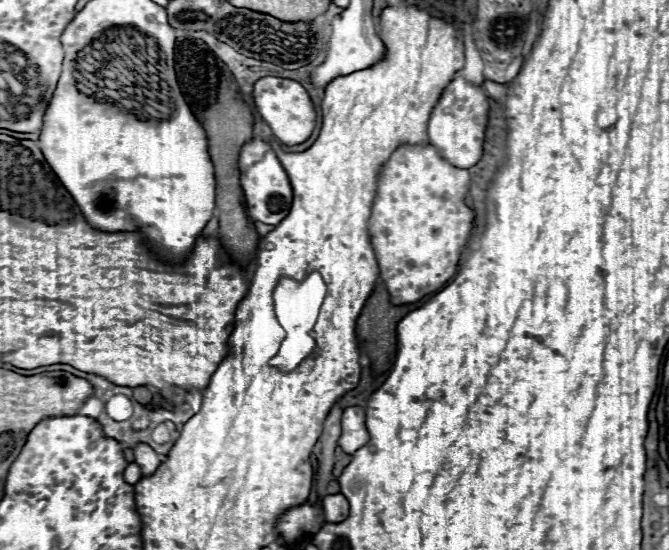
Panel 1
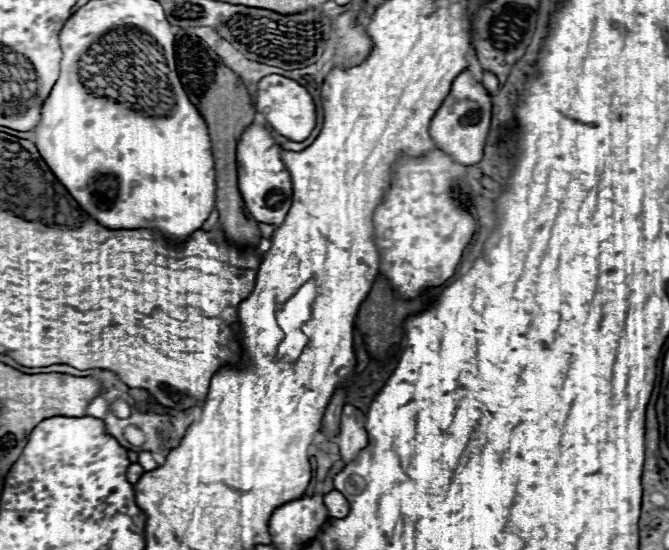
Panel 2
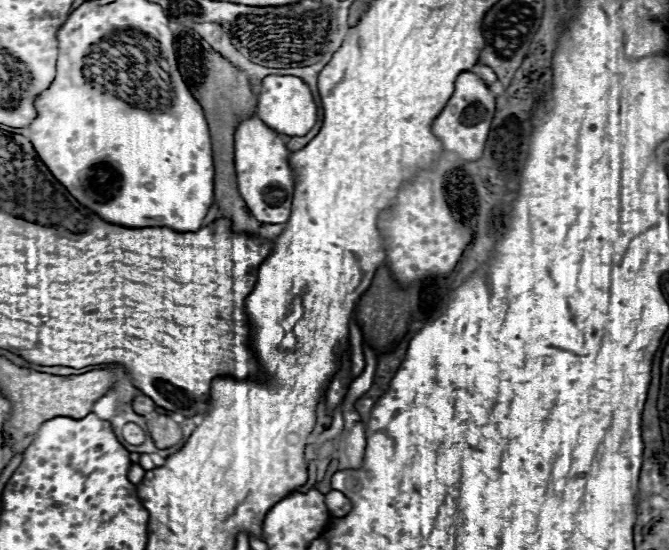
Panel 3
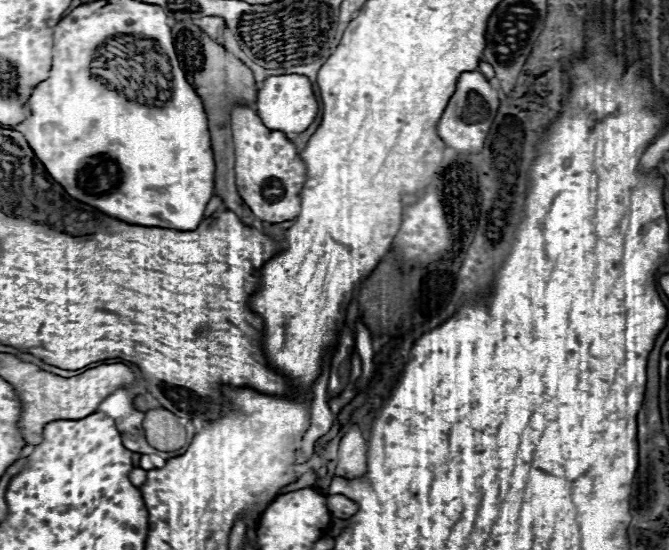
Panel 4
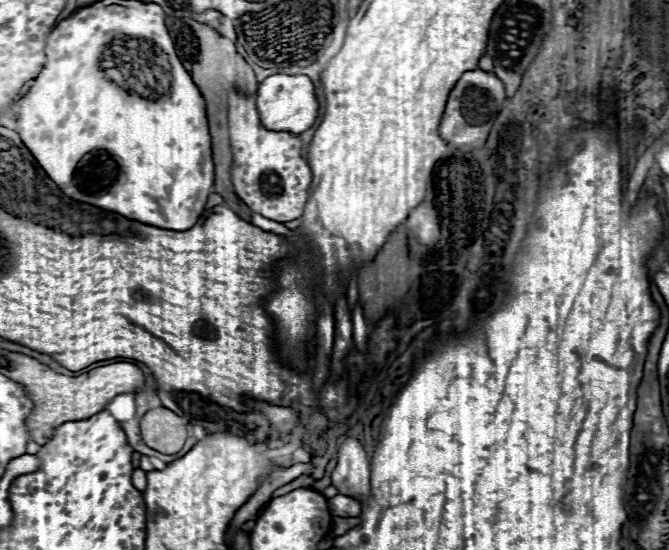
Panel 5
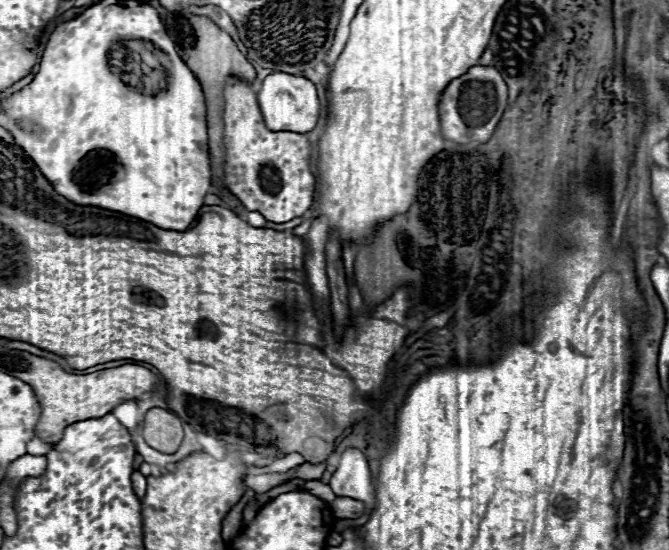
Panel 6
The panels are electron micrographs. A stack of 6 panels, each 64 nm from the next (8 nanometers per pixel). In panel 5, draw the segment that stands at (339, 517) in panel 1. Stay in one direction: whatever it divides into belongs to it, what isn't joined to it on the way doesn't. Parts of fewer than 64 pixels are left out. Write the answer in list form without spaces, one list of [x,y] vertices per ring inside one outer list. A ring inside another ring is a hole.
[[[334,496],[328,500],[330,504],[330,510],[334,516],[340,516],[340,518],[356,518],[360,512],[362,512],[362,504],[350,496]]]

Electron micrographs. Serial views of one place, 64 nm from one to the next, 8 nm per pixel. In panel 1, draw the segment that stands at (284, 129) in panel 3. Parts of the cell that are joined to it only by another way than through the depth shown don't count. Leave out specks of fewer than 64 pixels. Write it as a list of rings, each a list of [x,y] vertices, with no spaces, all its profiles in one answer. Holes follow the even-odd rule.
[[[264,76],[254,84],[254,104],[256,110],[262,114],[266,124],[272,128],[272,132],[278,136],[278,140],[286,146],[294,146],[300,142],[306,142],[316,126],[316,112],[314,104],[306,92],[306,88],[290,78],[278,78],[278,76]]]

